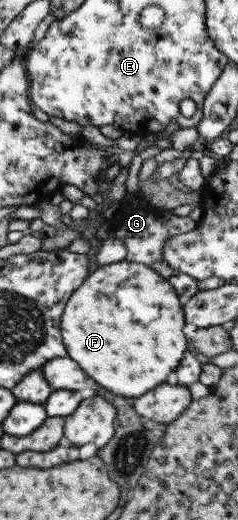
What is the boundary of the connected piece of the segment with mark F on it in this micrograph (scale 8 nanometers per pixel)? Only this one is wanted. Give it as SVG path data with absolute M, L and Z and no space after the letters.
M121 260L97 267L83 279L75 292L67 299L59 319L58 328L66 357L75 360L79 368L91 376L99 386L111 395L135 399L163 383L165 376L173 372L187 351L181 328L185 324L182 304L172 286L151 268Z

